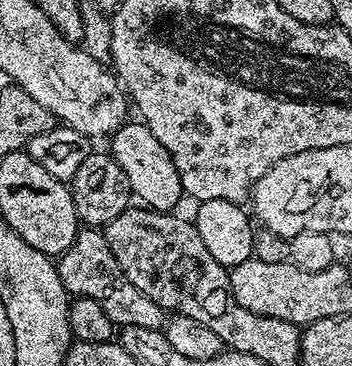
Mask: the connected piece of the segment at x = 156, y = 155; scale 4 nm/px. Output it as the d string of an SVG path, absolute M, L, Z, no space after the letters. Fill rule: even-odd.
M124 122L109 137L109 155L115 160L123 175L126 187L130 195L135 196L140 205L146 206L154 212L170 213L179 204L179 199L184 199L185 193L181 186L181 178L177 166L173 166L171 156L161 146L147 125L142 122Z

